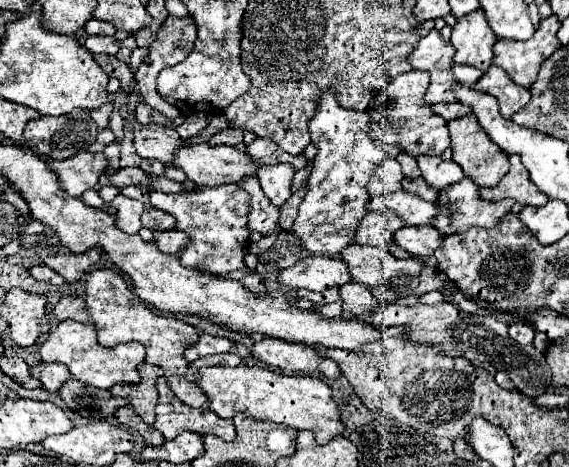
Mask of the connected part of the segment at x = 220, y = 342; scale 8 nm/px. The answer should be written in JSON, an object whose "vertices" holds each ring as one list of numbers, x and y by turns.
{"vertices":[[201,333,199,341,193,345,193,347,187,347,185,351,185,359,191,363,199,357,205,357,205,355,215,355,215,353,229,353,233,341,227,339,227,337,213,337,213,335,207,335,207,333]]}

